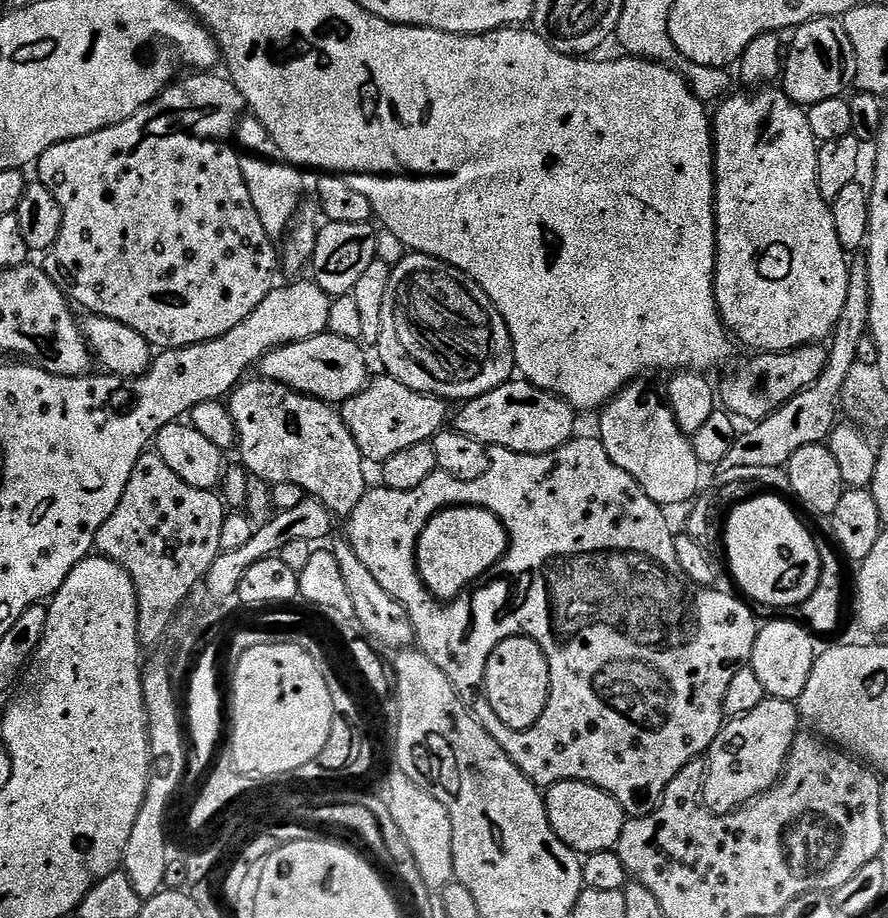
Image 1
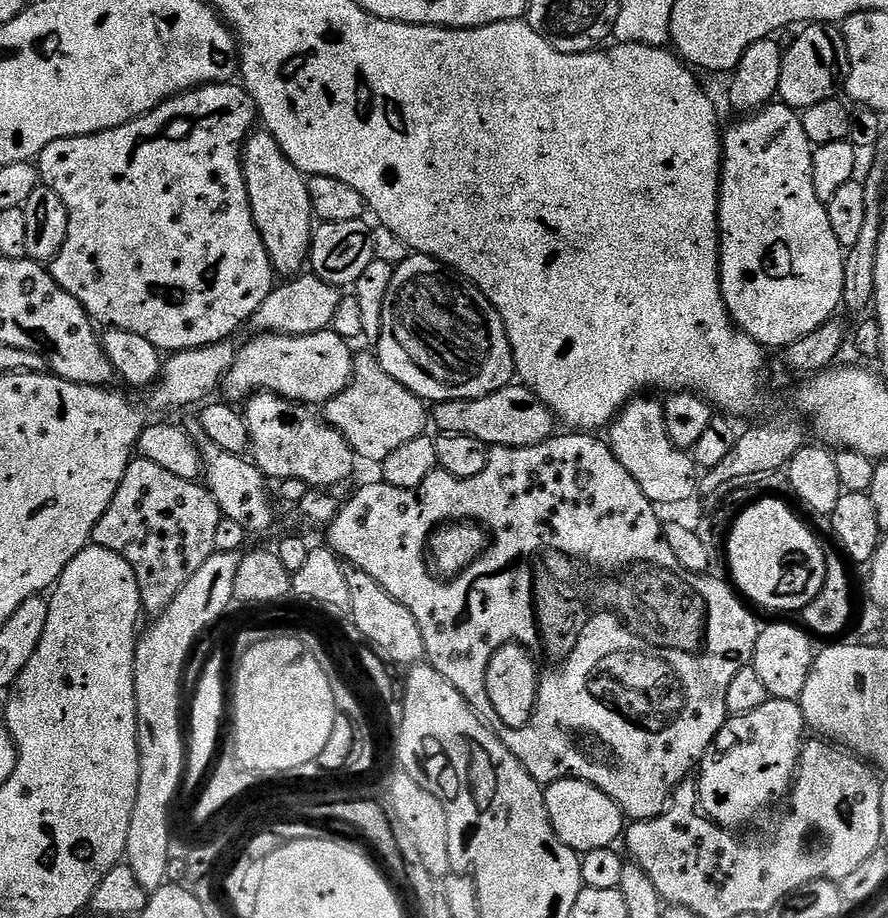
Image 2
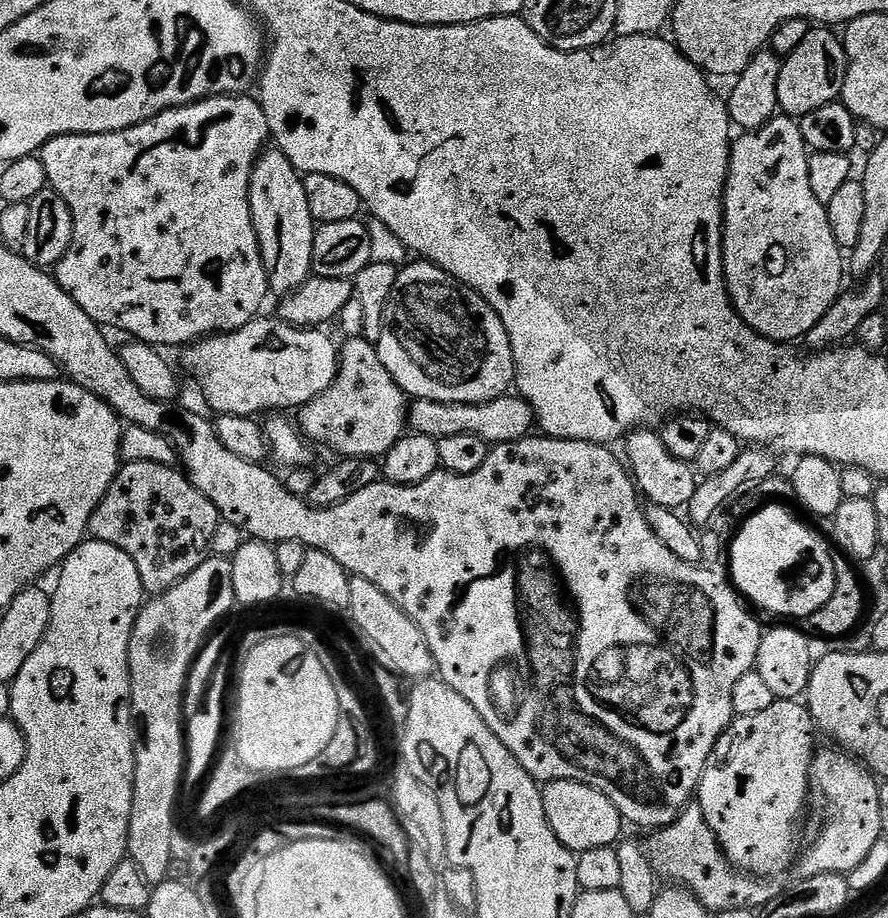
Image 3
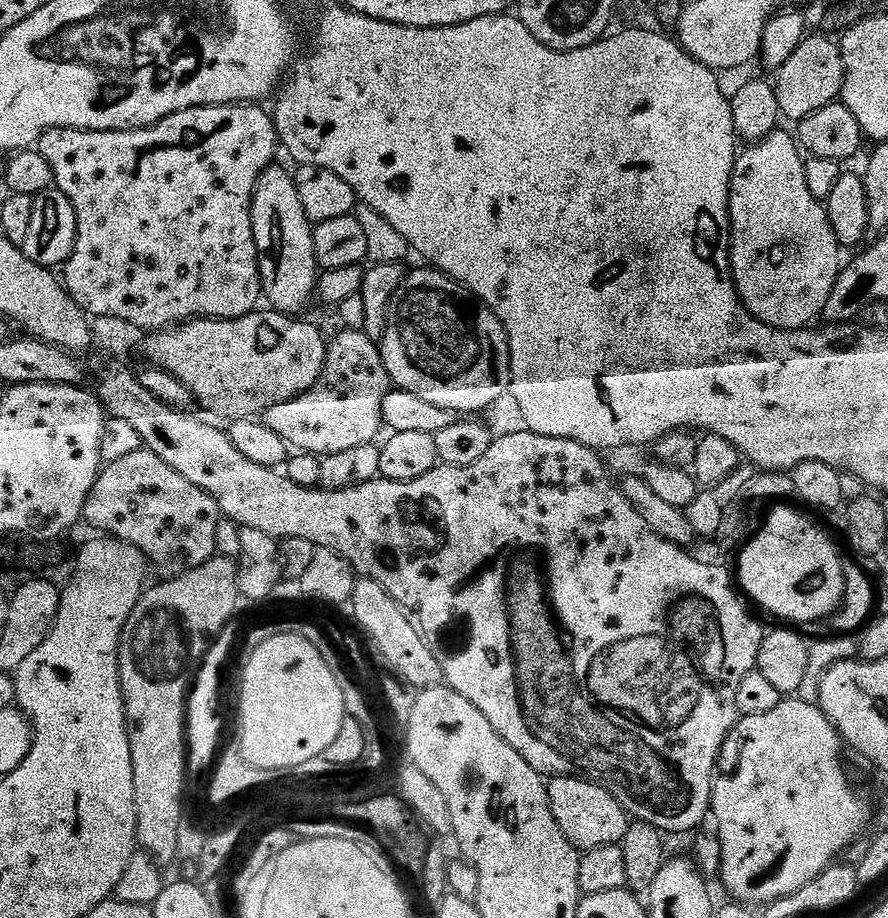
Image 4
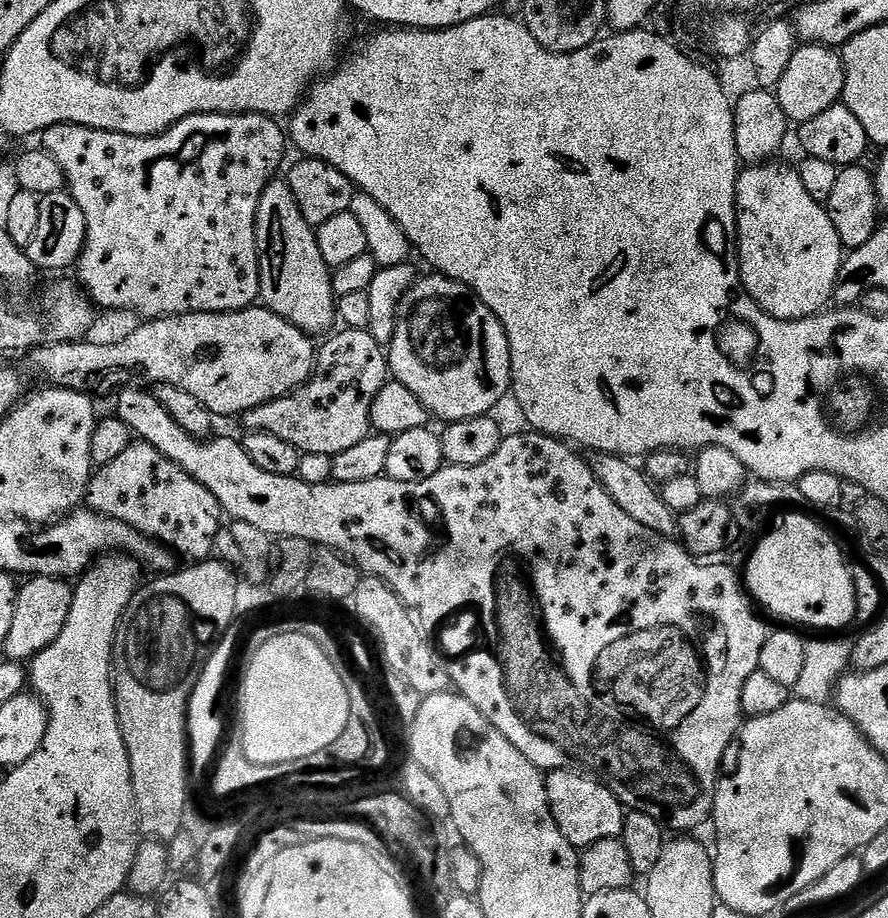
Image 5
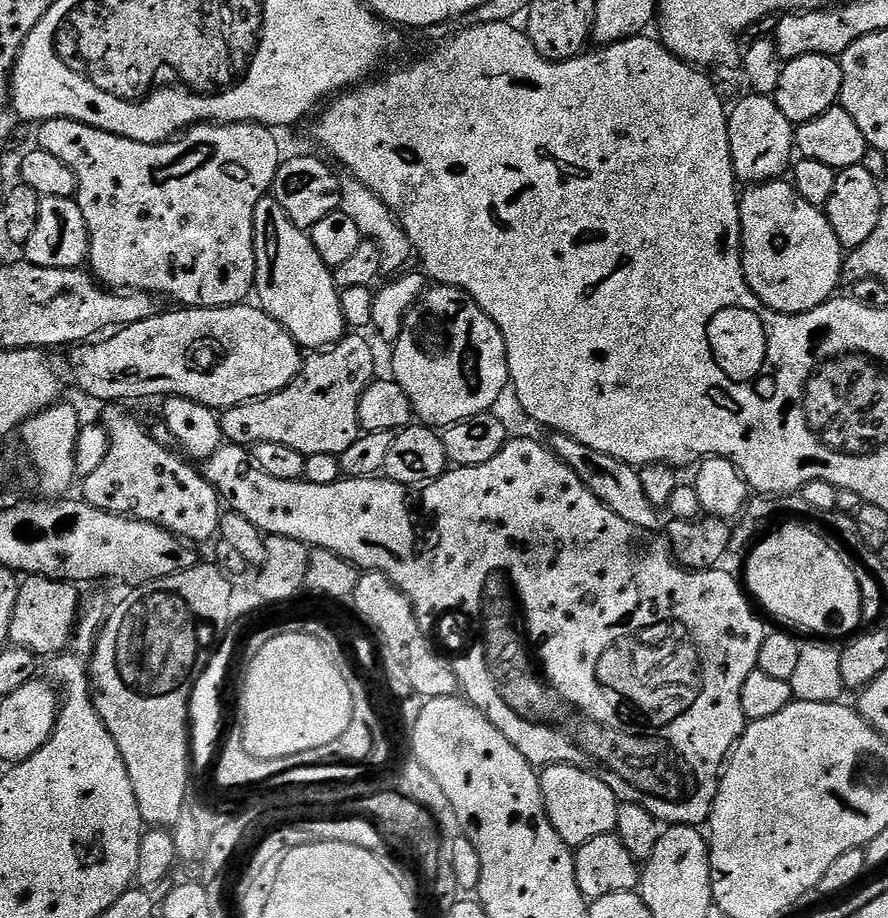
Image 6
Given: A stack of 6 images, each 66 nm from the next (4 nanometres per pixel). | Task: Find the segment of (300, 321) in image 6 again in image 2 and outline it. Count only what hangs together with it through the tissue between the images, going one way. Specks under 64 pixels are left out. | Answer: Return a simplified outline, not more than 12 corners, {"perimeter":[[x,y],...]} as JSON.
{"perimeter":[[266,130],[244,141],[244,181],[281,277],[305,267],[308,181]]}

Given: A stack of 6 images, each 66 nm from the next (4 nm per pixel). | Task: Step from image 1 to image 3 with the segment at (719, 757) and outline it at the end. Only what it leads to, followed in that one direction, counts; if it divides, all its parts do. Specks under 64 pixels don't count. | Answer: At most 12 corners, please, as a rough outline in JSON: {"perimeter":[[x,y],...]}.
{"perimeter":[[736,716],[698,807],[742,872],[798,860],[812,716]]}

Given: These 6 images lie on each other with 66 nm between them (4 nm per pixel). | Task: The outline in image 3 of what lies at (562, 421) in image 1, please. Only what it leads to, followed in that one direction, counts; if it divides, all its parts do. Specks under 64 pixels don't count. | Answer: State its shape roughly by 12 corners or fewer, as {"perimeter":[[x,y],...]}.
{"perimeter":[[519,394],[485,404],[412,400],[407,427],[439,442],[509,444],[534,428]]}

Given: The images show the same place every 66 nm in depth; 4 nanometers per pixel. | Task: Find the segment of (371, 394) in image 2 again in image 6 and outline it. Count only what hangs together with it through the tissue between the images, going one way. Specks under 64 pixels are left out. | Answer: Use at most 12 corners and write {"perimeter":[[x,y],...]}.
{"perimeter":[[364,334],[222,412],[225,441],[339,457],[377,379]]}

